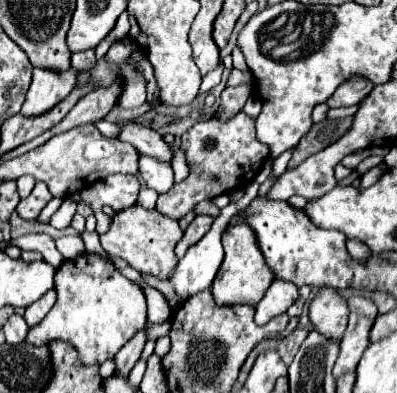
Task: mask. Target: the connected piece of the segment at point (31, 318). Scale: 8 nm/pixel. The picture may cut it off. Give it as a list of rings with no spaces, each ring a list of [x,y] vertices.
[[[51,290],[51,292],[47,292],[47,296],[43,296],[41,300],[37,300],[35,304],[31,304],[27,310],[25,310],[25,322],[29,324],[29,326],[35,326],[35,324],[39,324],[45,316],[47,316],[47,312],[51,310],[51,306],[55,304],[55,292]]]

